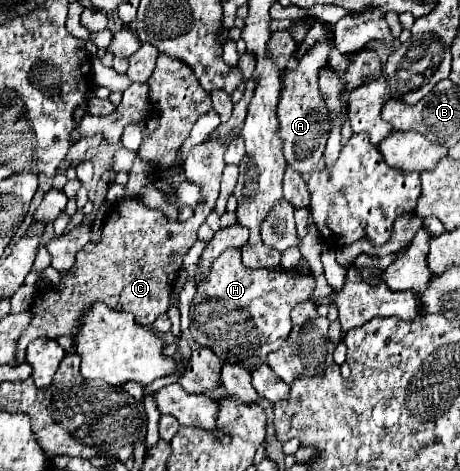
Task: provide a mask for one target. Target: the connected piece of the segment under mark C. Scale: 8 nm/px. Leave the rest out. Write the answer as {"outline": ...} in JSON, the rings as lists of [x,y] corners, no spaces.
{"outline":[[[234,127],[230,135],[198,143],[190,149],[184,167],[186,167],[186,179],[200,185],[204,203],[194,209],[194,217],[190,221],[178,221],[170,223],[162,211],[146,209],[140,201],[118,201],[110,207],[106,225],[102,231],[102,241],[98,245],[86,245],[82,251],[76,253],[78,273],[70,271],[62,275],[62,285],[48,287],[36,291],[34,305],[30,311],[34,311],[34,319],[30,321],[30,327],[22,333],[22,339],[18,341],[16,351],[16,363],[24,361],[26,345],[32,339],[38,337],[64,337],[64,335],[76,335],[82,313],[90,309],[92,303],[100,301],[110,309],[124,309],[136,315],[138,323],[150,325],[158,315],[166,313],[170,305],[170,293],[172,285],[176,281],[176,273],[182,267],[182,261],[188,253],[188,249],[196,241],[196,231],[204,223],[206,215],[214,209],[218,189],[220,189],[220,175],[224,169],[224,153],[228,149],[228,143],[238,137],[242,127]]]}

